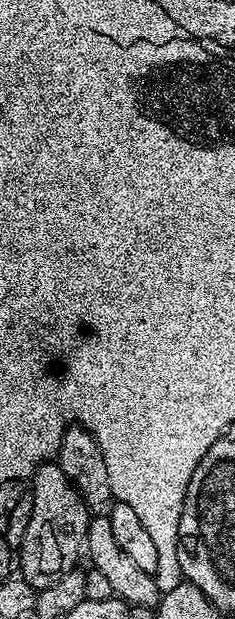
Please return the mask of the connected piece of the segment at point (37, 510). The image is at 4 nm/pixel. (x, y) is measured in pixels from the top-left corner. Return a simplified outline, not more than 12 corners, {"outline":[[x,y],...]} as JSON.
{"outline":[[56,463],[31,484],[19,573],[44,587],[78,568],[91,509]]}

